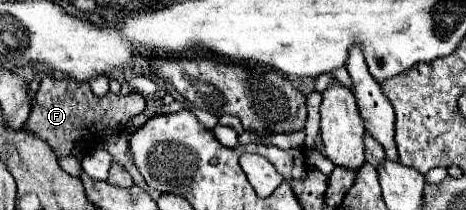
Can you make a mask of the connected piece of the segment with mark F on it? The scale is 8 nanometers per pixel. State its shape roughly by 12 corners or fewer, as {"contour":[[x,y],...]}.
{"contour":[[40,82],[24,128],[58,156],[122,132],[146,100]]}

